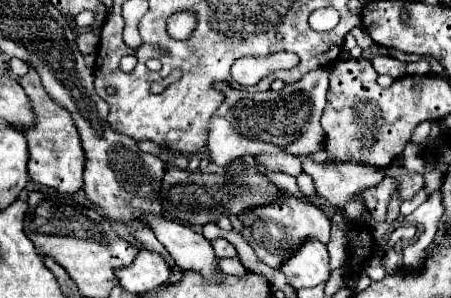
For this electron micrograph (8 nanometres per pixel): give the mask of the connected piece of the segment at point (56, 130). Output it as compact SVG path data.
M34 67L20 77L20 85L24 87L26 95L30 97L34 105L36 125L34 129L26 129L24 135L30 145L30 161L28 161L28 173L34 183L52 187L60 193L76 193L82 189L82 173L84 173L84 149L80 143L80 135L74 127L74 121L70 113L50 99L46 89L40 83L40 75Z

